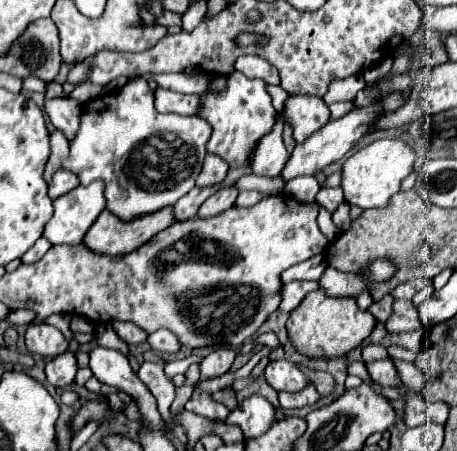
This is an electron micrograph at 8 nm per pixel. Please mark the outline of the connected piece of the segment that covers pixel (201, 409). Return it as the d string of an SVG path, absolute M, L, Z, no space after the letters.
M199 387L193 389L193 395L187 401L185 409L193 411L197 415L203 415L203 417L209 417L209 419L221 419L221 421L225 421L227 415L229 415L229 409L223 403L217 403L211 397L211 393L207 393L207 391L199 389Z

